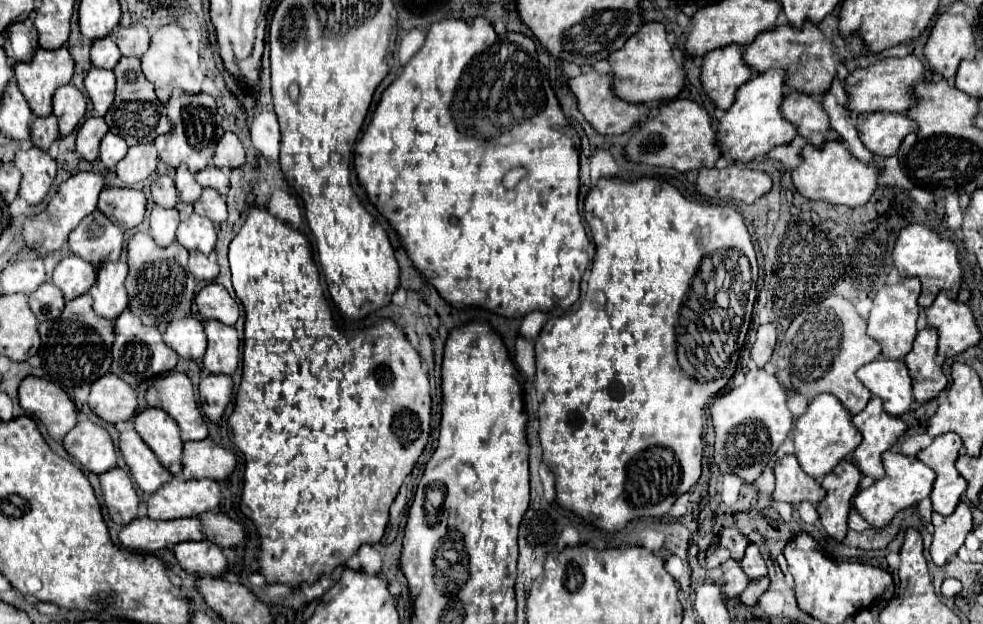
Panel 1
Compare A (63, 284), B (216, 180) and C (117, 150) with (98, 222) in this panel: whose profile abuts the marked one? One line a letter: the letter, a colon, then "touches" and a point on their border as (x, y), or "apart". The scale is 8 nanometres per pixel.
A: touches (82, 259)
B: apart
C: apart

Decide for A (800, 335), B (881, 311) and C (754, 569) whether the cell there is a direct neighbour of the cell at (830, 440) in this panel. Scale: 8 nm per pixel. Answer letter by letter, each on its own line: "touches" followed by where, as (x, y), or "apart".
A: touches (837, 398)
B: apart
C: apart

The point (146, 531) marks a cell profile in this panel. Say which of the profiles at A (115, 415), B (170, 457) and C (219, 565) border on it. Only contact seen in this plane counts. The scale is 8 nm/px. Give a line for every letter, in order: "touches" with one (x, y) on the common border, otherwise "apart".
A: apart
B: apart
C: touches (187, 541)

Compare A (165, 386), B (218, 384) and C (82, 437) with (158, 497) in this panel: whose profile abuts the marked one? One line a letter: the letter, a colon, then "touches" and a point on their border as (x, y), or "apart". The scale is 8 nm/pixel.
A: apart
B: apart
C: apart

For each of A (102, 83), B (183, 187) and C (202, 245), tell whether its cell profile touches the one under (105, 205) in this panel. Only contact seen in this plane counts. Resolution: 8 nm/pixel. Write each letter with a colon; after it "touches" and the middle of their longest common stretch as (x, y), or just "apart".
A: apart
B: apart
C: apart

